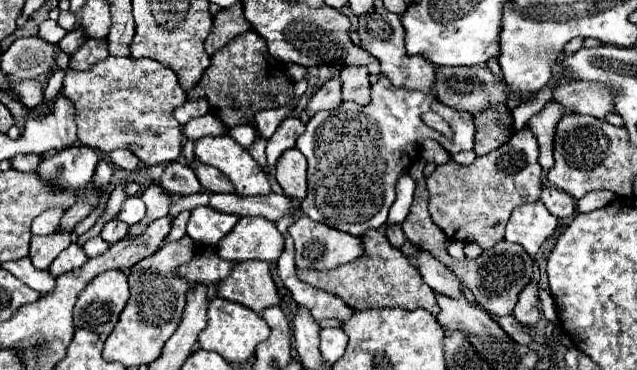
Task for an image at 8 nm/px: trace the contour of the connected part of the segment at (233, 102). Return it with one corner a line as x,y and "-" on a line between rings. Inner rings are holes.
247,31
229,41
221,51
211,57
211,65
205,69
201,81
193,91
187,93
187,97
205,97
211,103
211,113
217,115
225,125
235,127
239,123
253,125
253,115
261,109
285,105
289,101
291,89
293,83
285,81
279,61
275,61
267,51
265,39
255,31
-
267,95
273,95
275,101
267,101

